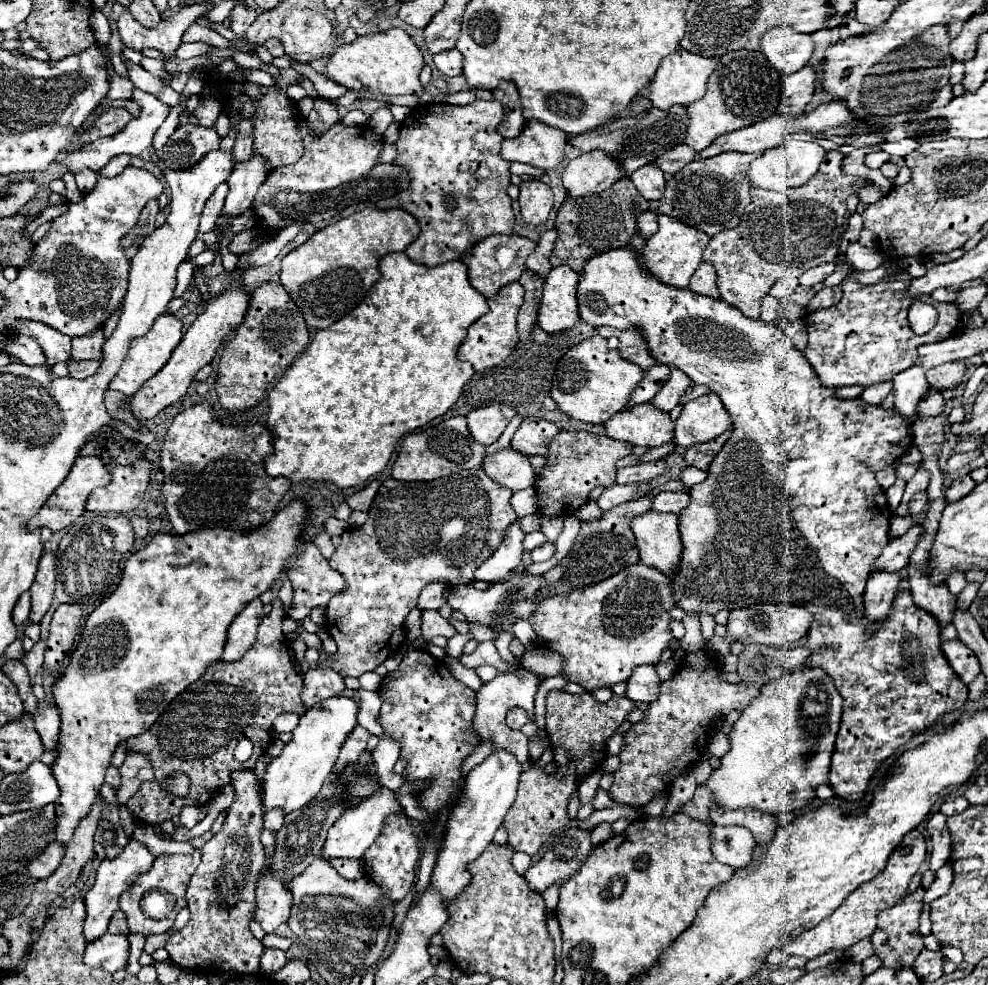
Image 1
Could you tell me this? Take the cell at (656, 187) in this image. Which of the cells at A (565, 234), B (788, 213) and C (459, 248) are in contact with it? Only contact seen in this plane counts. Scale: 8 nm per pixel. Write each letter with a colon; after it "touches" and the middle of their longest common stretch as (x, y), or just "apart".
A: touches (638, 191)
B: apart
C: apart

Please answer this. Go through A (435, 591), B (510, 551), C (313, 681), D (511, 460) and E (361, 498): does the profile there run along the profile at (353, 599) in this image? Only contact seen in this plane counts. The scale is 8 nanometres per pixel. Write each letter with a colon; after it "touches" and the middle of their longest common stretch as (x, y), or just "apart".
A: touches (429, 583)
B: touches (495, 550)
C: touches (332, 668)
D: touches (495, 480)
E: touches (374, 496)

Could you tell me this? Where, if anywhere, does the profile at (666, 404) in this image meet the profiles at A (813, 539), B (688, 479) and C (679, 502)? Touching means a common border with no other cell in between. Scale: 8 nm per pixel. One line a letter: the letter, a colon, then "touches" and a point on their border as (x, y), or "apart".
A: touches (685, 374)
B: apart
C: apart

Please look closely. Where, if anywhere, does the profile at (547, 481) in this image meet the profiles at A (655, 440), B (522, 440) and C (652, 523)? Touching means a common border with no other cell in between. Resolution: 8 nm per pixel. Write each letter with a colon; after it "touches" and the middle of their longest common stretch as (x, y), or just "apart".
A: touches (619, 440)
B: touches (550, 443)
C: apart

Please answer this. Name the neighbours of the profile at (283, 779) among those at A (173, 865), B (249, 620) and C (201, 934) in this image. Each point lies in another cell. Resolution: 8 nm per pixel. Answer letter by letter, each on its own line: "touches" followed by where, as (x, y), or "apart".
A: apart
B: apart
C: touches (261, 803)

